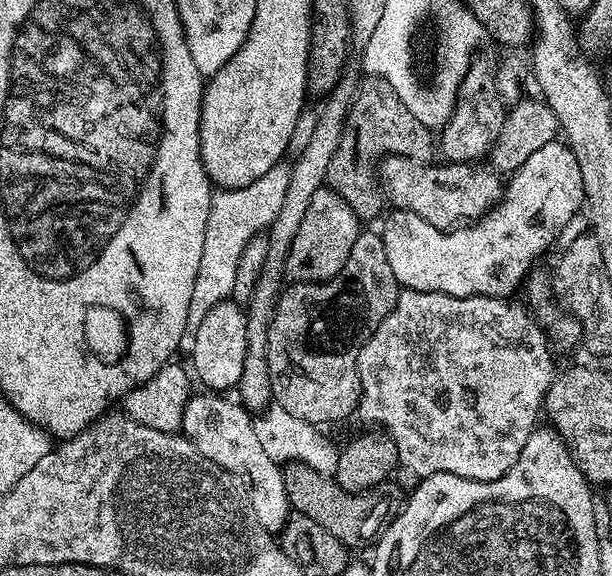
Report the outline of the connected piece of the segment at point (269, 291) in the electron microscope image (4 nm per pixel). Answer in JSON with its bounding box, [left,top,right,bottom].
[235,77,355,412]

